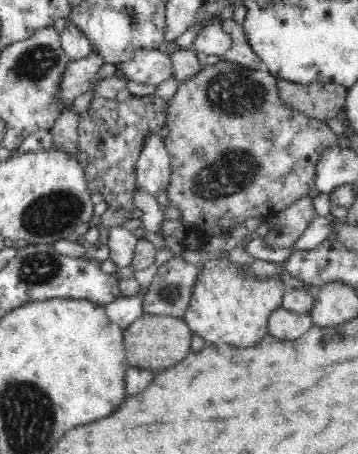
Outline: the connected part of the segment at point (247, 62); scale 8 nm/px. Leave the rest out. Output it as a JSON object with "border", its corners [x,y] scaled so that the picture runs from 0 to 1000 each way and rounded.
{"border":[[[637,37],[620,44],[620,62],[645,84],[645,108],[626,121],[631,134],[670,139],[698,152],[735,150],[732,134],[690,90],[679,55],[668,55],[654,40]]]}

